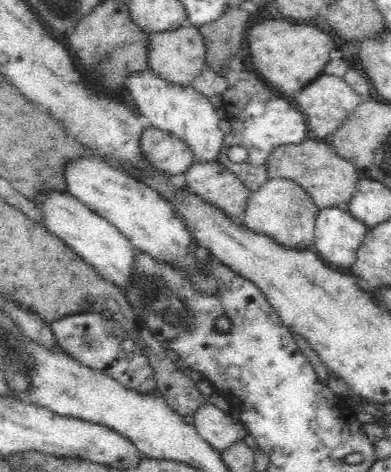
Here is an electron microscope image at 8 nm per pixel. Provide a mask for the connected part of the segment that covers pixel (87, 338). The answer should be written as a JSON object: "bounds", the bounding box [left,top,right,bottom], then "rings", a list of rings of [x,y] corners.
{"bounds":[51,313,157,394],"rings":[[[77,313],[62,316],[51,324],[54,339],[59,350],[70,355],[74,360],[110,375],[124,388],[135,390],[138,394],[150,394],[157,390],[153,368],[148,357],[140,350],[134,340],[130,339],[126,330],[115,318],[104,320],[100,313]]]}

